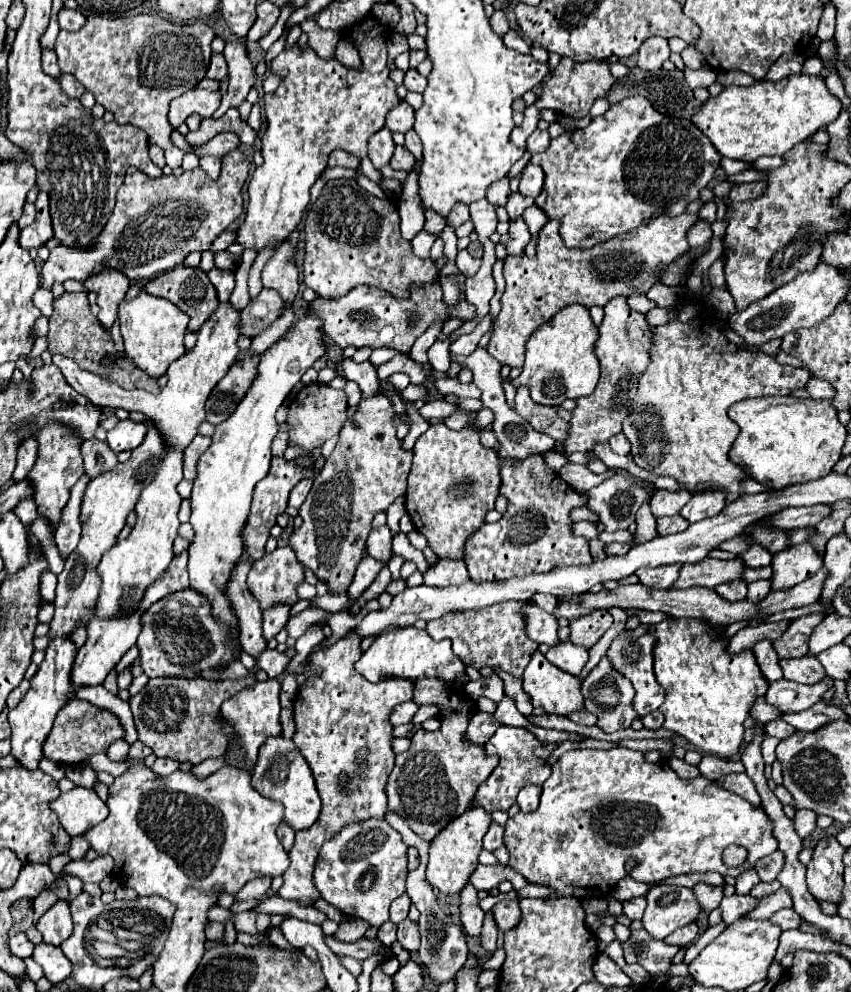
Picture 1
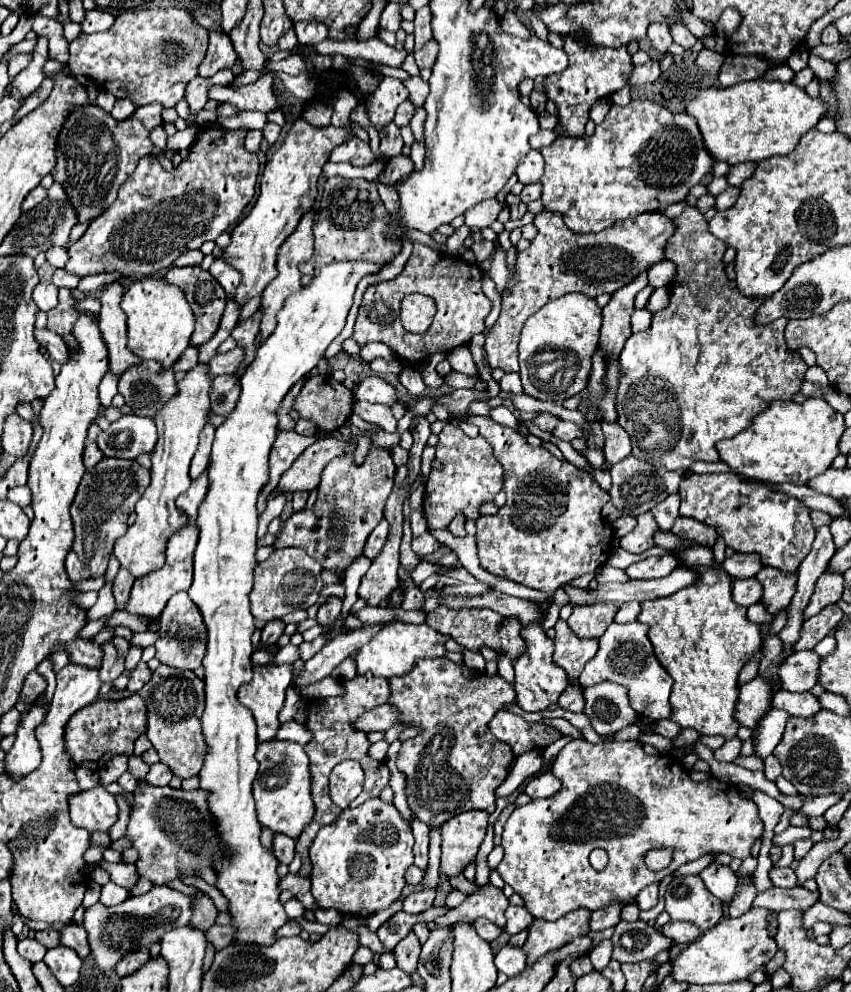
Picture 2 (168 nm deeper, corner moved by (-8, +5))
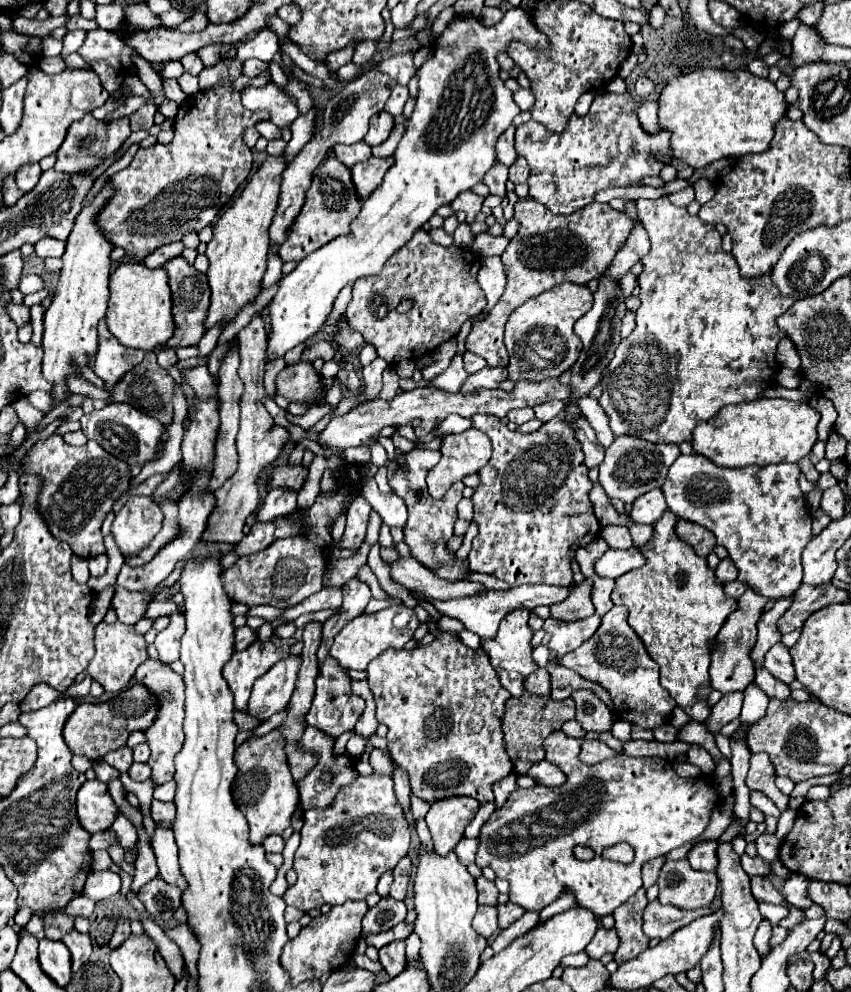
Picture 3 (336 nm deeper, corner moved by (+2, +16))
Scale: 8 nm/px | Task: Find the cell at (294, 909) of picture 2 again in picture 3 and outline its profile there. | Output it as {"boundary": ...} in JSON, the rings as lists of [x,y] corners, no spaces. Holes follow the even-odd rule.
{"boundary":[[[382,774],[356,776],[348,788],[340,788],[334,804],[304,812],[302,840],[294,856],[296,884],[284,894],[284,902],[302,912],[324,904],[364,900],[376,892],[380,876],[392,870],[410,850],[410,830],[402,806],[392,788],[392,778]]]}

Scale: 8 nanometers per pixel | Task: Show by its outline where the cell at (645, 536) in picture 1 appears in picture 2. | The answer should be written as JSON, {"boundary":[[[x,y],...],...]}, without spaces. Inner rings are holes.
{"boundary":[[[650,511],[644,515],[638,515],[636,527],[626,537],[620,539],[620,547],[624,547],[630,553],[644,553],[646,549],[654,547],[654,533],[658,529],[660,527],[654,523],[654,517],[650,515]]]}

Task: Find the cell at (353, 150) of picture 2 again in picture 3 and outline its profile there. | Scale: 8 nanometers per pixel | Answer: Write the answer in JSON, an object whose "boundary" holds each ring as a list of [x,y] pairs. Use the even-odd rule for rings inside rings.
{"boundary":[[[356,142],[352,146],[344,146],[344,144],[336,144],[334,146],[334,156],[348,168],[352,168],[358,162],[368,160],[370,154],[370,146],[366,142]]]}

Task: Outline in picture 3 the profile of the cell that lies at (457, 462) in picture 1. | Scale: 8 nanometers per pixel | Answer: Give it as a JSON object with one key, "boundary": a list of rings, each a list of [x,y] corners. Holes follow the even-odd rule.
{"boundary":[[[476,428],[444,436],[442,440],[442,460],[426,476],[428,492],[434,500],[440,500],[446,490],[454,482],[462,480],[466,474],[478,472],[490,460],[492,454],[490,438]]]}

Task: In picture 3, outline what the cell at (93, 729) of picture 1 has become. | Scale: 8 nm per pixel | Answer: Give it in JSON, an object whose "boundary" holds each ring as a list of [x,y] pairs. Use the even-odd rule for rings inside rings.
{"boundary":[[[142,684],[120,692],[116,698],[104,704],[80,704],[64,726],[64,740],[74,754],[90,760],[102,760],[108,752],[126,746],[128,736],[134,730],[148,730],[152,720],[156,720],[158,706],[158,700]]]}

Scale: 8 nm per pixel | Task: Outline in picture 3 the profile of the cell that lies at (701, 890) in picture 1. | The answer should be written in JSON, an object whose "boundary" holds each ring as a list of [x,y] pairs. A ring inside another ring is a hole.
{"boundary":[[[706,840],[694,844],[694,848],[688,852],[688,862],[694,870],[706,870],[706,872],[716,872],[716,842]]]}

